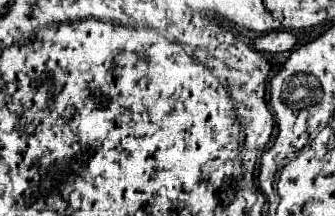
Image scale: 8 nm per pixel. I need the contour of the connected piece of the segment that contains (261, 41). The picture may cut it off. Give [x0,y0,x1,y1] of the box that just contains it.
[254,30,296,54]

